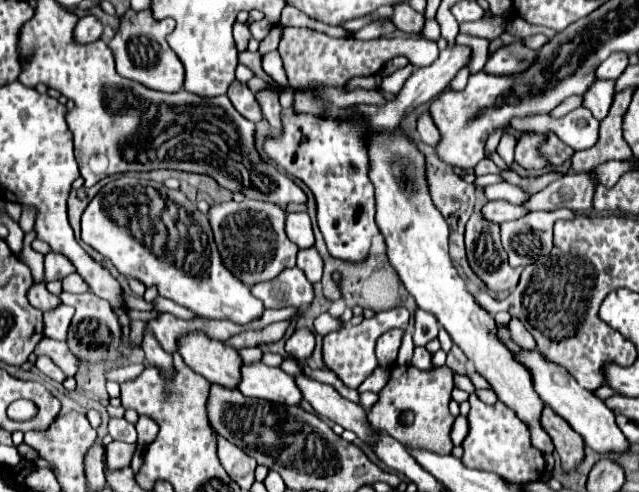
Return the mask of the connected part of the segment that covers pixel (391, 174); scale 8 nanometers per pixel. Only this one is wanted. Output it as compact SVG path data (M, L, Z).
M385 134L369 140L369 158L373 160L371 180L375 184L377 226L387 244L387 258L399 274L405 290L415 298L421 310L427 310L437 318L437 322L449 332L451 340L473 362L475 370L489 382L497 398L507 404L523 424L527 424L531 444L537 450L543 450L543 454L551 454L553 440L541 426L541 412L545 404L533 388L529 368L519 362L507 344L497 336L493 316L475 302L463 278L459 278L451 264L447 252L449 228L445 218L429 200L425 160L421 152L417 152L405 134Z

